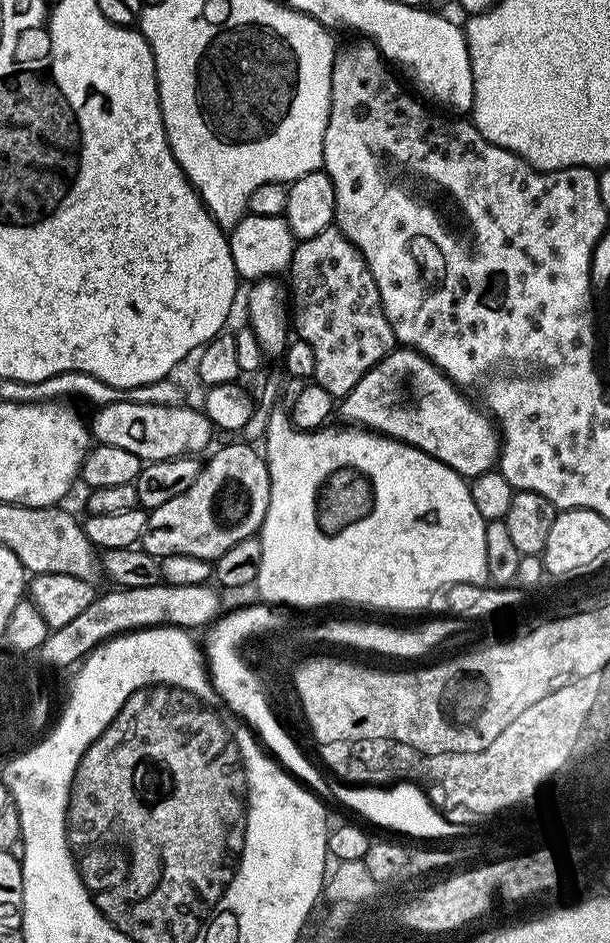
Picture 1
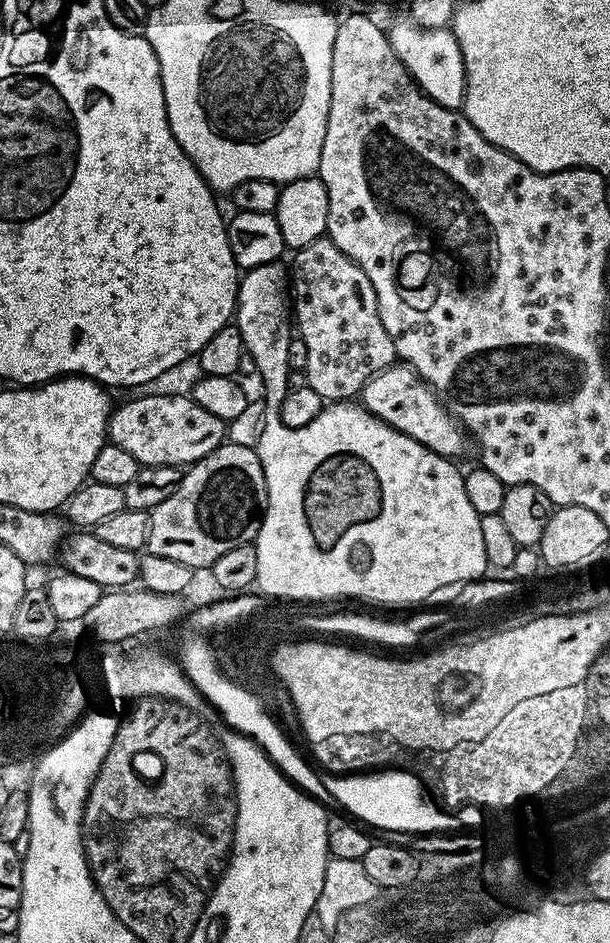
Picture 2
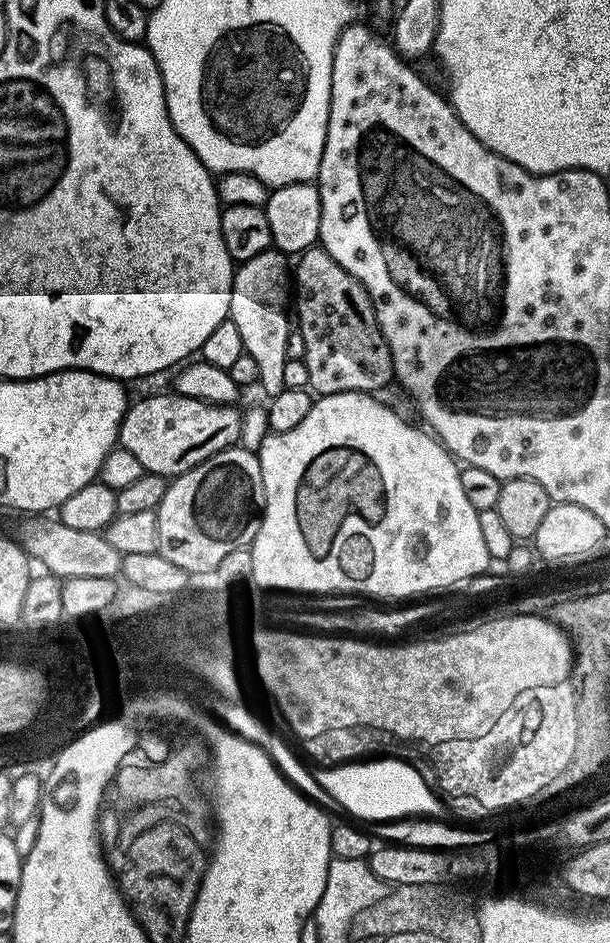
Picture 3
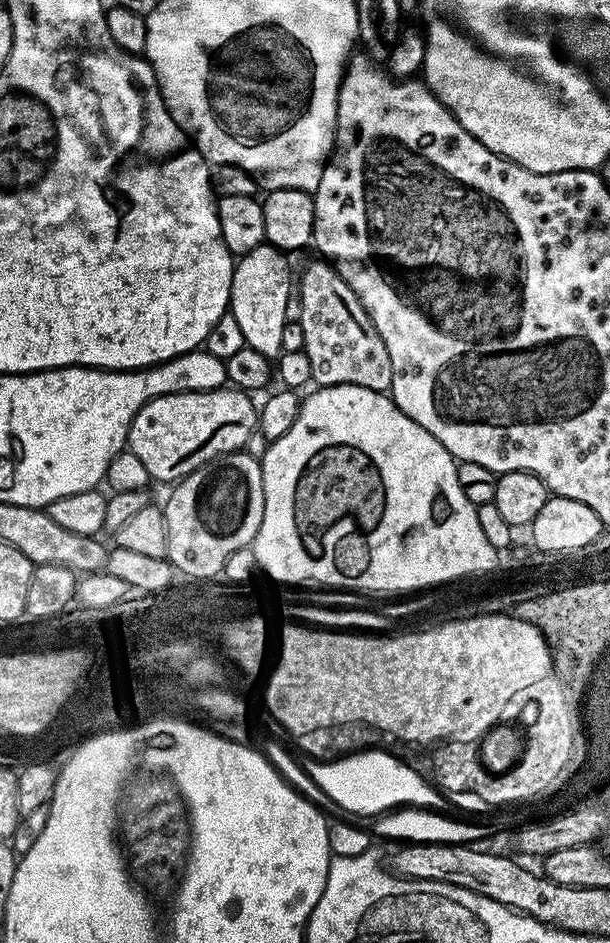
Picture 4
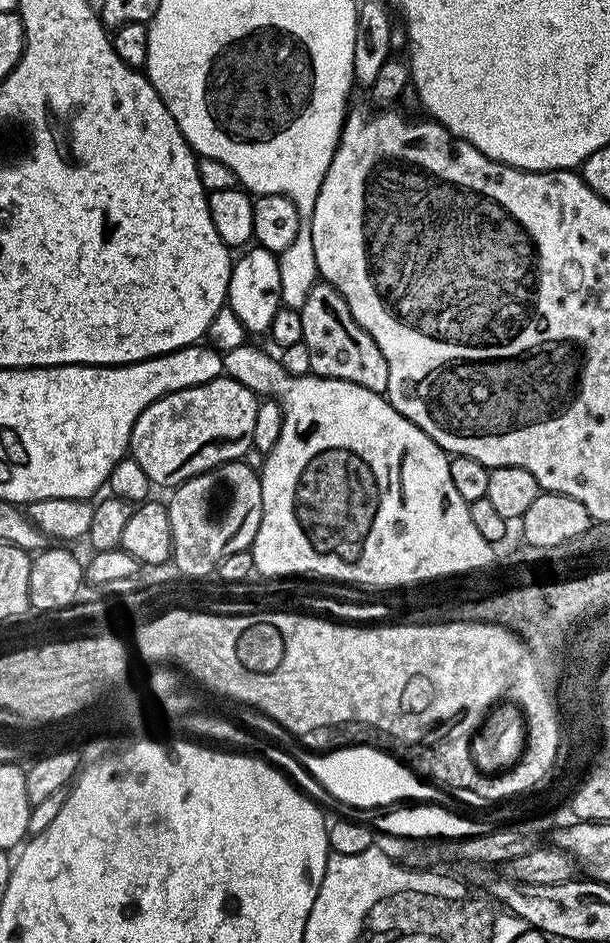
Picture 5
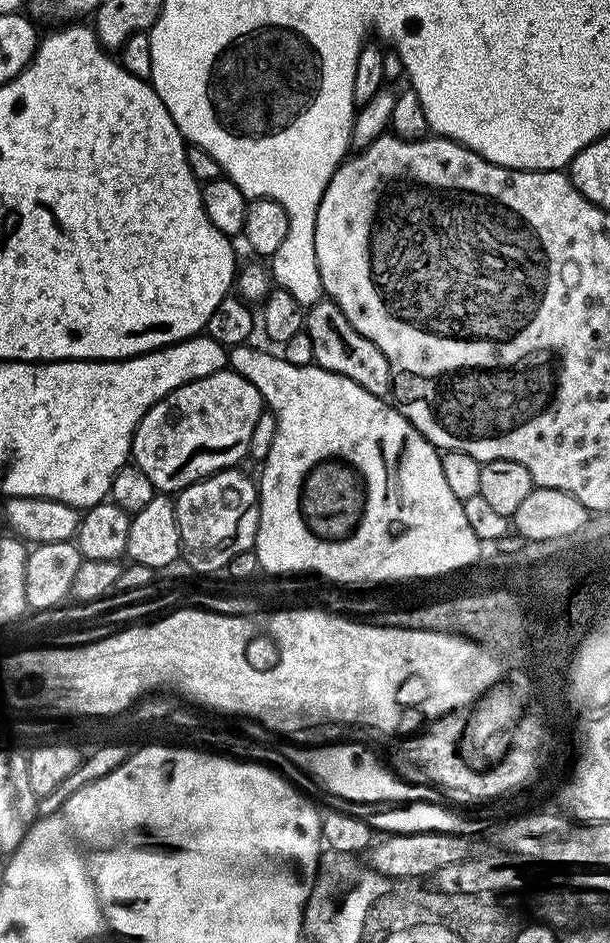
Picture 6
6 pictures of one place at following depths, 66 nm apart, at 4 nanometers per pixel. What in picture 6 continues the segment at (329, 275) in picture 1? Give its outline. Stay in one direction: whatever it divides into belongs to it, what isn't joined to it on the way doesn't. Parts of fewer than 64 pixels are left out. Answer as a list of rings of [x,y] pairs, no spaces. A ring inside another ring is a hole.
[[[321,298],[306,312],[306,331],[310,342],[314,345],[314,362],[328,372],[342,374],[342,378],[350,378],[350,382],[358,382],[362,390],[370,390],[370,394],[384,398],[392,391],[390,366],[386,362],[386,354],[378,350],[370,338],[362,338],[354,326],[342,314],[338,305],[327,298]]]

